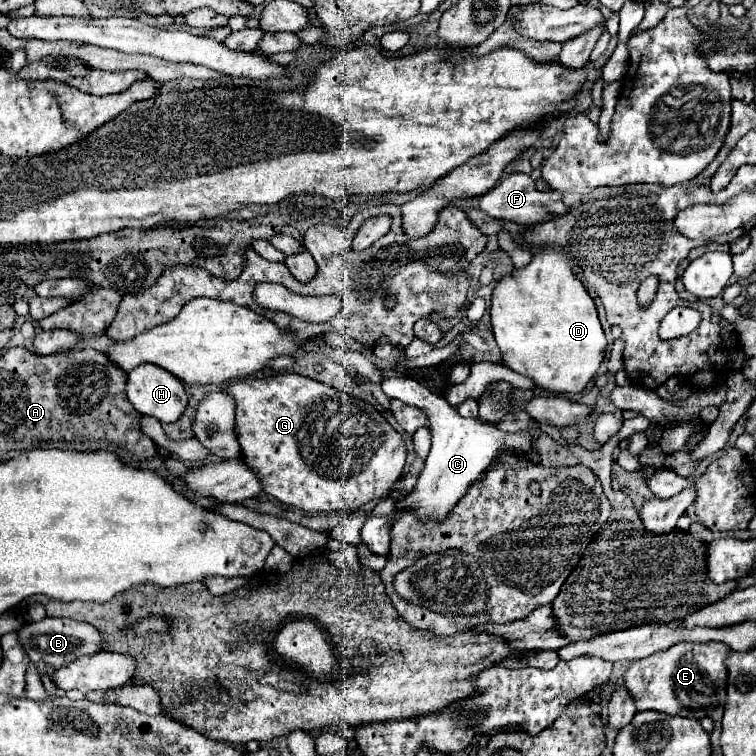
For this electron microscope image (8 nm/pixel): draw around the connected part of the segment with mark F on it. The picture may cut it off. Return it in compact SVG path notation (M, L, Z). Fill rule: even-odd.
M511 172L511 174L507 174L505 178L501 178L497 182L495 188L491 188L489 192L477 196L477 202L479 202L479 208L483 212L487 212L491 218L503 218L503 220L509 220L509 222L525 224L525 226L537 224L537 222L549 220L551 216L567 212L567 206L561 202L561 196L557 192L553 192L553 194L539 192L535 188L531 176L523 174L523 172Z

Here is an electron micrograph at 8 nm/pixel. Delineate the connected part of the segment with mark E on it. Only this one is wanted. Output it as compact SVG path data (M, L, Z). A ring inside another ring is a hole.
M679 642L665 652L637 660L625 672L625 688L635 700L637 710L657 710L687 718L711 716L721 720L727 694L725 658L729 648L723 642Z

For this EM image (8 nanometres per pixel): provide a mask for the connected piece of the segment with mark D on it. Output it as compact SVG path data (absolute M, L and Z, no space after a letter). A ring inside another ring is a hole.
M539 252L523 270L503 276L491 296L491 326L501 350L503 364L553 394L579 394L595 378L607 350L607 336L601 328L593 298L569 268L569 258L559 252Z

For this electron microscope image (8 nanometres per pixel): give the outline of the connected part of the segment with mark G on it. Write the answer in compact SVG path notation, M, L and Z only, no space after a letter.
M289 372L233 382L227 386L227 394L235 400L237 440L243 448L243 462L261 476L263 490L283 504L307 512L357 510L375 498L389 496L391 488L403 476L407 458L405 440L361 398Z

